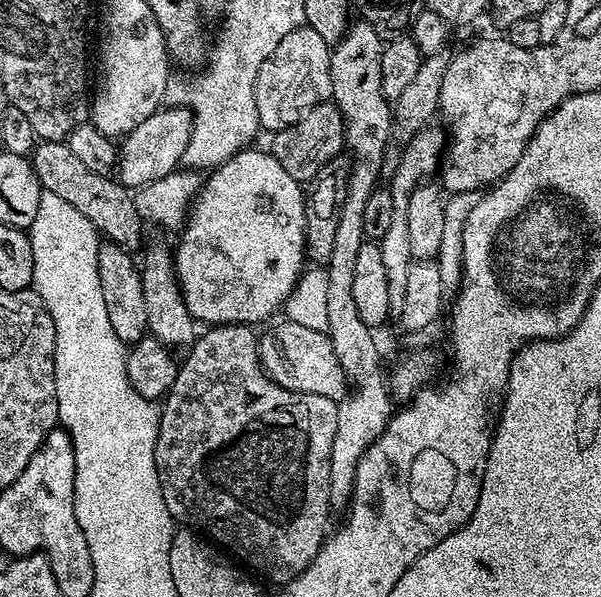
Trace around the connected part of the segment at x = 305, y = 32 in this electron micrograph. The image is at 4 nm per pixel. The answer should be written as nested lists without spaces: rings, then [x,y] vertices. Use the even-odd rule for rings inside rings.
[[[303,24],[296,31],[282,38],[278,48],[258,69],[254,84],[254,101],[257,104],[258,120],[268,132],[285,130],[304,115],[305,110],[329,101],[332,97],[330,84],[330,44],[314,32],[310,25]]]

